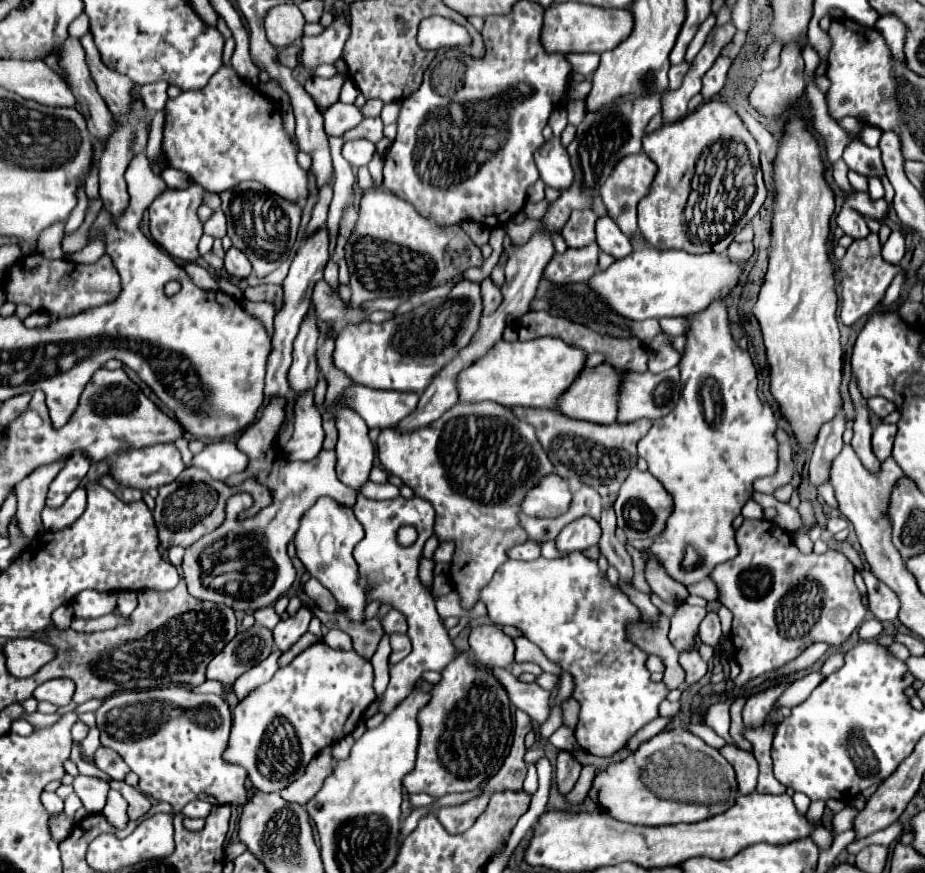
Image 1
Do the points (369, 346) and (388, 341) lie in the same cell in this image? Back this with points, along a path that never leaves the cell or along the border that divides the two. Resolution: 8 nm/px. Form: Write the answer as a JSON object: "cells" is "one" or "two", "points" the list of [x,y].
{"cells":"one","points":[[376,339]]}

